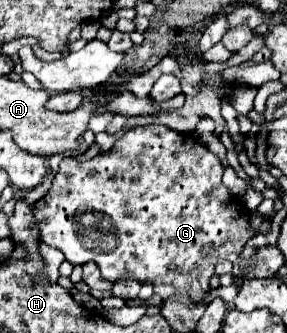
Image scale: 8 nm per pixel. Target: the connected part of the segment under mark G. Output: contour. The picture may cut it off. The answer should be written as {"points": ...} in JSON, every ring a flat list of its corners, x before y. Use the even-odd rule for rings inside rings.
{"points":[[137,128,125,132,109,152,87,162,63,158,51,190,33,206,33,214,41,240,61,250,67,262,83,264,93,260,109,282,119,282,125,274,133,274,139,284,153,284,155,294,161,298,185,294,193,304,199,304,209,290,215,264,219,260,237,260,251,236,271,230,271,222,265,220,259,230,251,232,251,214,223,186,223,170,221,160,189,134,177,134,167,128]]}

